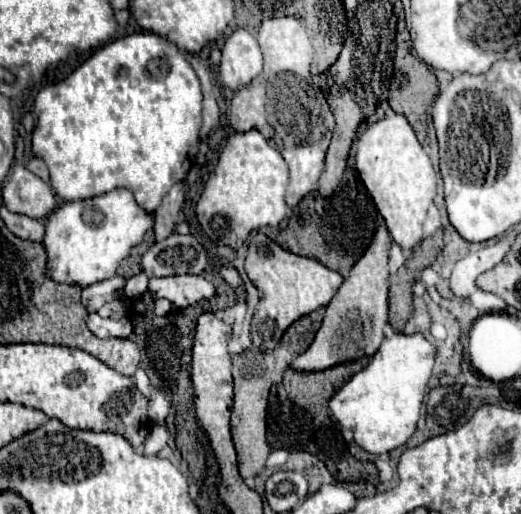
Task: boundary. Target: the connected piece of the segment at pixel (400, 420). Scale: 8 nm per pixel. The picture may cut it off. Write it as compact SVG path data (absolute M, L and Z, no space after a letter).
M396 332L384 338L370 364L356 372L330 400L334 418L354 432L354 440L370 454L390 452L414 434L426 384L432 374L436 346L424 334Z

